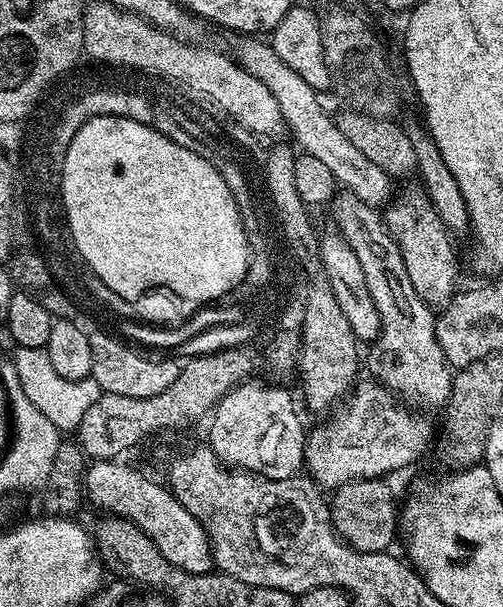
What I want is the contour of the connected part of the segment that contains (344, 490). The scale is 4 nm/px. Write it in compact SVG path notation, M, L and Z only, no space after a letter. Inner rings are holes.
M383 478L354 480L334 489L331 498L331 522L337 535L359 552L386 552L397 536L397 504L388 481Z

